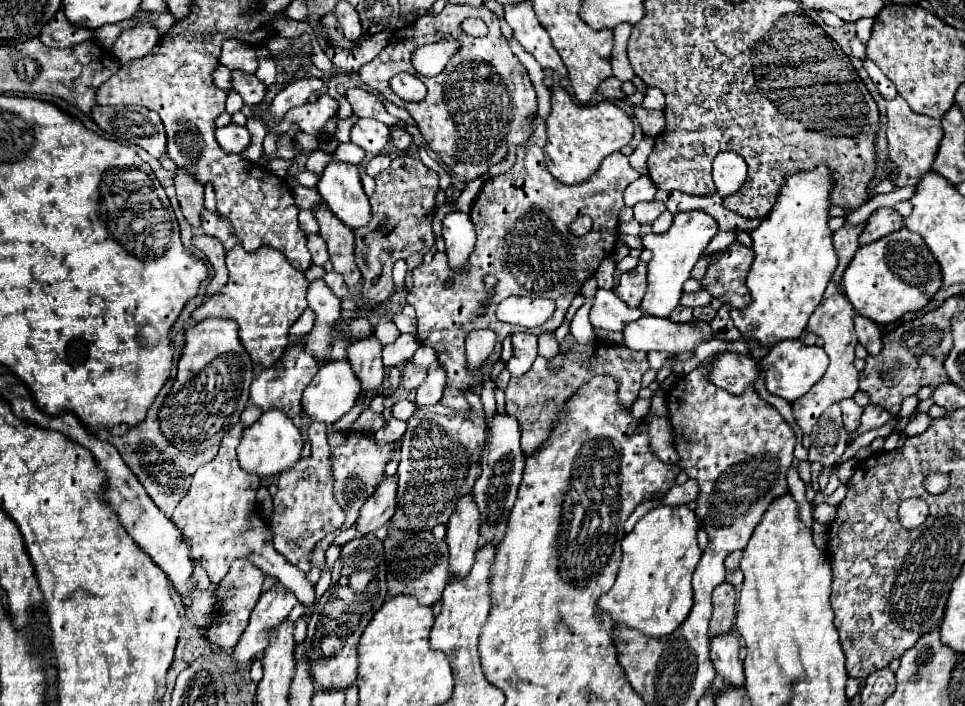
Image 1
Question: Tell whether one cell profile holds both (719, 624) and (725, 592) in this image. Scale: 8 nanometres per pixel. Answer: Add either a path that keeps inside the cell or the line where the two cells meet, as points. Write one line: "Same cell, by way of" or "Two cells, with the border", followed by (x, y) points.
Same cell, by way of (724, 608)

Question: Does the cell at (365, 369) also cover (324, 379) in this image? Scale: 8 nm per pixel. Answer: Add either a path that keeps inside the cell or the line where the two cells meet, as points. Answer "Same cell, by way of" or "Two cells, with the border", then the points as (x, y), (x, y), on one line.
Two cells, with the border (347, 360), (350, 362), (350, 365), (352, 366), (352, 369), (354, 370), (354, 373), (356, 374), (358, 381), (360, 381), (360, 401)

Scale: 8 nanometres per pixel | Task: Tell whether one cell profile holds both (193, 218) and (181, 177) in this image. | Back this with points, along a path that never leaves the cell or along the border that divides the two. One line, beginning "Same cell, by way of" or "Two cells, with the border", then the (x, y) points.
Same cell, by way of (195, 198)

